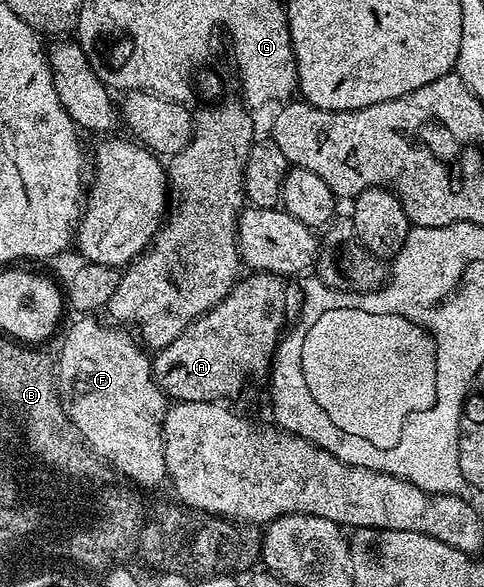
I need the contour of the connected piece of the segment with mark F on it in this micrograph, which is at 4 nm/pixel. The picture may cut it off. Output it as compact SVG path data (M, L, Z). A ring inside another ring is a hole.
M91 314L75 318L65 328L67 348L58 345L63 404L92 452L132 485L153 488L160 481L167 480L163 420L169 407L168 397L164 396L151 375L152 357L145 351L144 345L134 344L126 336L126 327L118 327L118 332L109 331L95 319Z

